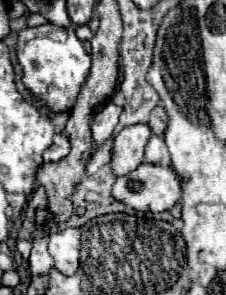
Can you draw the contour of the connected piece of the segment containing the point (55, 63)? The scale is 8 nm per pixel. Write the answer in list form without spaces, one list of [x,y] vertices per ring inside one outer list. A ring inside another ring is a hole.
[[[53,23],[19,31],[17,63],[21,65],[21,83],[25,89],[51,113],[71,113],[91,71],[91,57],[85,53],[83,43],[75,37],[75,27],[63,29]]]

